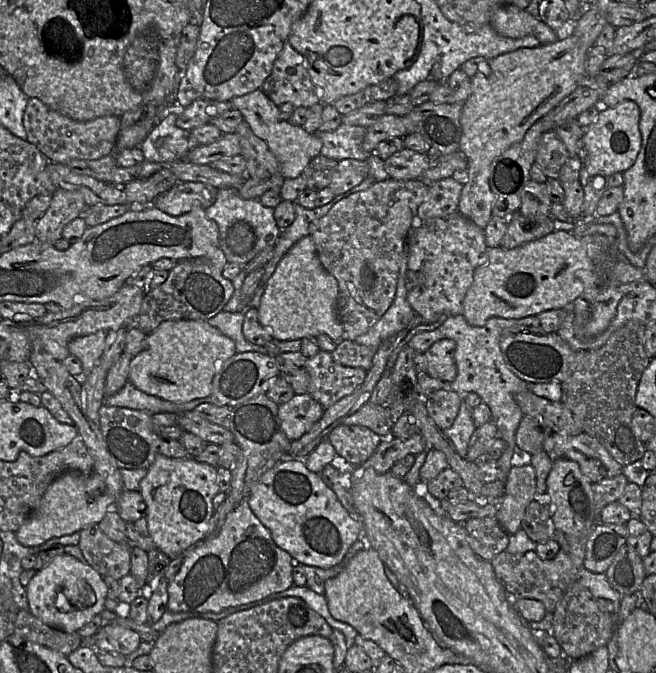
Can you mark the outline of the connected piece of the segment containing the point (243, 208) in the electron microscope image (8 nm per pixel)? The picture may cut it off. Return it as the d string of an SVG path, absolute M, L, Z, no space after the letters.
M218 189L216 201L205 211L207 217L218 225L219 248L227 262L242 267L264 249L275 247L282 231L275 221L273 208L264 206L260 199L243 199L238 189Z

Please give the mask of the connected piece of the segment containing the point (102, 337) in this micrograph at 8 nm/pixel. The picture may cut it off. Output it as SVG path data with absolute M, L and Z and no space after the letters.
M100 330L90 335L76 337L68 343L70 354L80 359L84 375L100 364L107 334L107 331Z

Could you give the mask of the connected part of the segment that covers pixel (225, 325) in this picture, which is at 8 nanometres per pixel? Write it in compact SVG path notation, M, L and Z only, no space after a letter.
M222 310L207 321L211 326L217 328L222 334L234 341L236 354L251 351L267 354L267 350L264 347L245 339L243 335L244 318L245 311L227 312Z

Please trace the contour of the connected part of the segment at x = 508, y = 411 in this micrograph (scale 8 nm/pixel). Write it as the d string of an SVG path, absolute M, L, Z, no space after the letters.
M463 314L449 316L438 328L444 338L455 341L456 349L454 360L457 368L457 375L452 382L447 383L446 389L453 390L467 397L469 392L478 394L491 411L491 420L497 427L498 438L505 442L502 455L497 459L500 469L499 479L505 482L512 467L513 453L517 451L516 431L523 412L517 405L514 396L519 392L529 390L527 382L516 376L506 365L501 349L500 336L504 329L517 325L533 325L535 316L527 319L491 317L483 326L472 326L468 324Z

